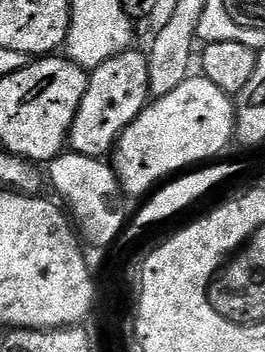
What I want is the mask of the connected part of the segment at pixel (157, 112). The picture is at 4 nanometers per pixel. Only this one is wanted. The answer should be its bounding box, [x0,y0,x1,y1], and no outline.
[110,77,236,196]

